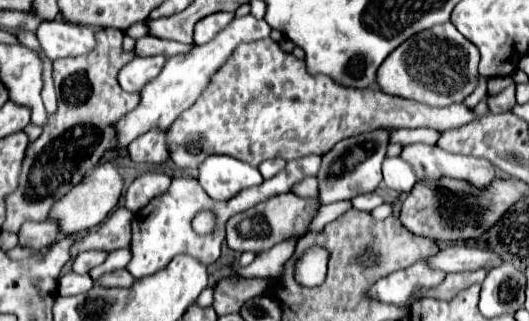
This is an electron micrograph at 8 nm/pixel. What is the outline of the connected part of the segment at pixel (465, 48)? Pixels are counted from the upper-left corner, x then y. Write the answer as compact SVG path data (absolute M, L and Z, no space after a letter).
M443 23L441 39L437 29L429 29L413 35L413 39L407 39L401 47L397 47L397 51L393 51L393 55L389 55L385 63L381 63L377 71L377 83L387 95L413 99L429 107L447 107L461 103L475 91L479 83L477 65L477 47L469 39L465 39L453 23Z

